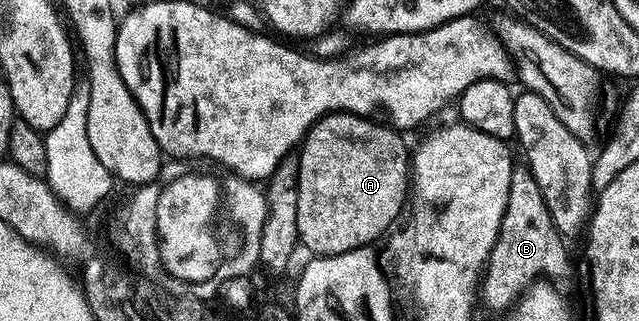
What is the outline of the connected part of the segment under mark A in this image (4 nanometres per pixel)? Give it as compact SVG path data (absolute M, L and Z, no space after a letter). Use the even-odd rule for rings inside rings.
M328 113L322 117L303 138L298 146L297 164L298 164L298 191L297 191L297 231L299 232L298 244L304 249L308 249L308 254L316 257L332 257L333 255L341 255L345 251L353 251L354 249L366 249L374 246L375 240L386 234L392 228L391 224L399 217L399 212L404 212L405 206L409 201L409 174L411 172L411 162L409 160L409 145L403 142L403 137L395 129L390 129L387 125L378 125L372 118L367 115L357 113Z

